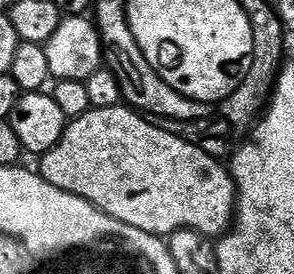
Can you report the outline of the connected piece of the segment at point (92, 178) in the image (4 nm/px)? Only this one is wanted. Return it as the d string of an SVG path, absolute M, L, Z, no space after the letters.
M127 106L119 108L92 108L86 114L75 117L65 127L60 141L49 152L43 153L39 160L39 175L43 176L46 182L50 182L50 186L58 186L58 190L69 192L75 196L81 196L82 199L90 201L95 208L102 210L110 218L114 218L131 228L142 230L148 233L149 236L167 238L171 232L176 232L179 228L189 228L195 232L201 232L202 235L209 238L219 238L232 227L236 210L236 183L232 180L231 171L225 165L223 168L220 165L223 163L217 157L206 154L206 150L198 150L198 146L194 146L190 142L186 142L182 138L178 138L174 134L154 126L151 119L145 118L141 113Z

